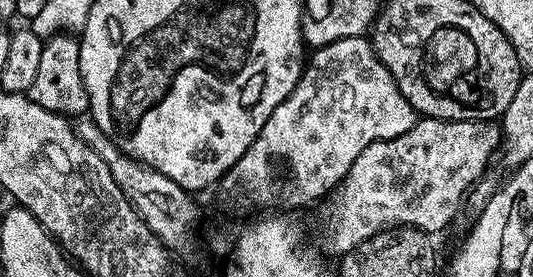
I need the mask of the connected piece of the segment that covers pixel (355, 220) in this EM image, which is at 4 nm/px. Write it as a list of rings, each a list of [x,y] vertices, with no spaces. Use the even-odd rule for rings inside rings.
[[[420,118],[401,137],[382,139],[365,148],[353,161],[353,165],[339,186],[330,196],[327,216],[323,219],[322,246],[342,257],[349,254],[357,245],[369,241],[377,233],[390,227],[415,227],[418,231],[436,233],[443,231],[455,219],[459,206],[464,206],[467,192],[471,186],[488,170],[491,158],[496,158],[501,147],[501,127],[498,122],[489,119],[466,119],[449,121],[448,119]]]

